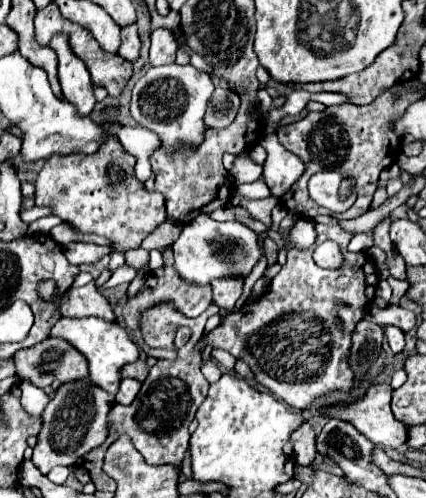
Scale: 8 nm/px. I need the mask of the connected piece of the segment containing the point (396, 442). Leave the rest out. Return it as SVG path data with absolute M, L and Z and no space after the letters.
M373 384L363 398L351 402L351 404L333 404L323 414L327 418L339 418L349 424L353 424L367 440L371 440L377 448L399 448L407 442L407 428L395 420L391 412L391 388L387 384Z

